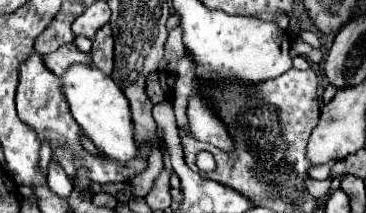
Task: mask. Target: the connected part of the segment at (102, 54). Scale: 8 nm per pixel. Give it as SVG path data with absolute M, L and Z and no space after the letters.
M103 25L95 39L91 49L91 59L97 69L101 69L105 75L111 75L113 71L113 33L109 25Z

